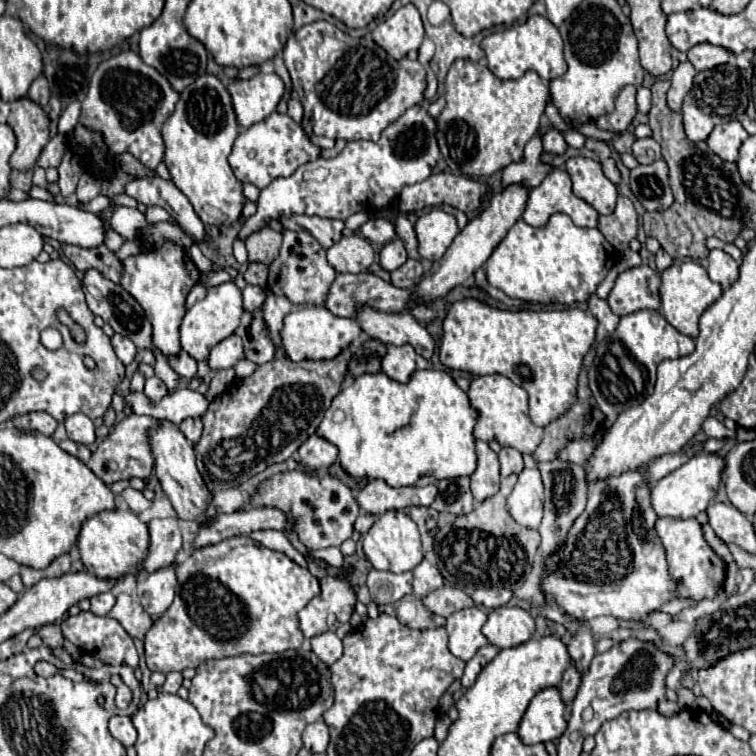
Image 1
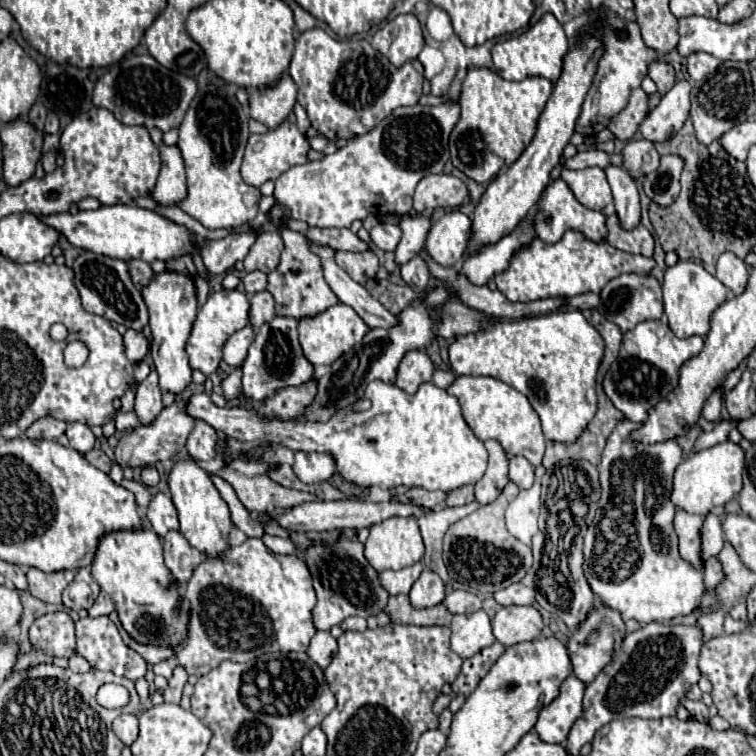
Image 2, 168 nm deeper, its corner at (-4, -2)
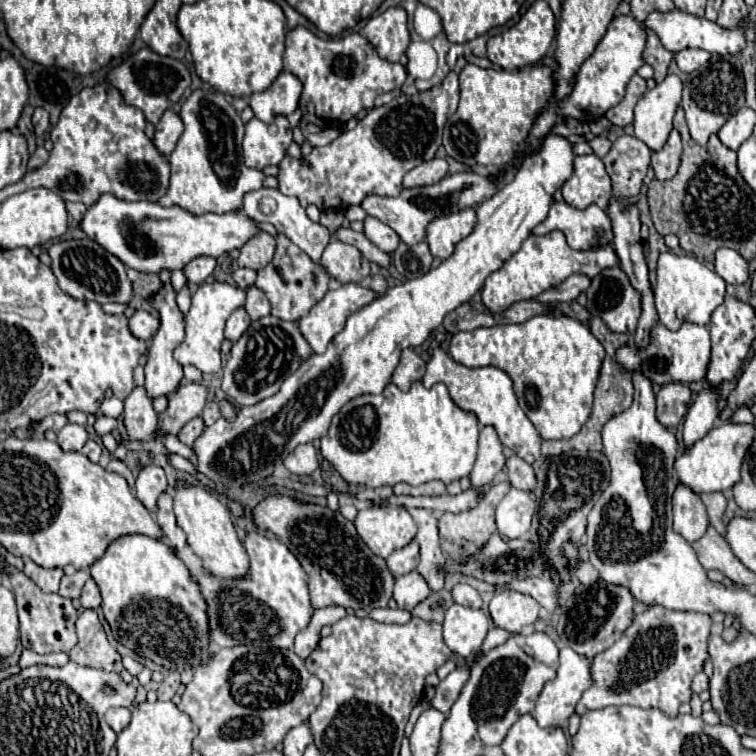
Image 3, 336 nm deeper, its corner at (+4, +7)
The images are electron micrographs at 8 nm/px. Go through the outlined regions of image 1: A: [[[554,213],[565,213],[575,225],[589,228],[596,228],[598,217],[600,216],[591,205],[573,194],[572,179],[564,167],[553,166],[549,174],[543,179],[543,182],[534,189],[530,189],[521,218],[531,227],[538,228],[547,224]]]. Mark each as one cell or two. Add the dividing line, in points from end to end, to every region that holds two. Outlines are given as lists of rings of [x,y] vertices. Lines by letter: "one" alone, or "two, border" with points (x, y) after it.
A: one

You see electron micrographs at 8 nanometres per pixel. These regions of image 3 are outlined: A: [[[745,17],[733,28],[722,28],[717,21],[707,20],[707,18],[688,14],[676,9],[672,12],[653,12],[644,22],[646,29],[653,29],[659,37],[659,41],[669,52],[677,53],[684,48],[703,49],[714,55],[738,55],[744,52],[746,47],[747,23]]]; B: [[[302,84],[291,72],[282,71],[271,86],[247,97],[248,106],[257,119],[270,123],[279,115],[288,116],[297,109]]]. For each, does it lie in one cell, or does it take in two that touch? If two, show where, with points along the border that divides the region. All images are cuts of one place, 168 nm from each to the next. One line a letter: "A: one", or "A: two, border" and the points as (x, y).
A: one
B: one

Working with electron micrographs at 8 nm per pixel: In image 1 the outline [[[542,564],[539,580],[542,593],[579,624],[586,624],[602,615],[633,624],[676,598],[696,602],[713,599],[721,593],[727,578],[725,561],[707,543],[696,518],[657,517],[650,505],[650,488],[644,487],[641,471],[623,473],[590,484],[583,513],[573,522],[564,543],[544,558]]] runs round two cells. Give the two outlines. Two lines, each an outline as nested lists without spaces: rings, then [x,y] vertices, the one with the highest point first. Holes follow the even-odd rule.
[[[641,471],[597,480],[588,486],[586,507],[573,522],[561,546],[543,559],[540,589],[544,596],[554,601],[579,624],[586,624],[595,617],[610,615],[618,620],[635,620],[646,617],[677,596],[677,585],[671,579],[663,544],[655,532],[657,515],[650,505],[650,488],[644,487]]]
[[[658,518],[655,532],[663,544],[668,564],[669,575],[677,585],[678,599],[692,599],[696,602],[713,599],[724,588],[727,578],[725,561],[713,551],[702,533],[702,526],[696,518],[685,520]]]

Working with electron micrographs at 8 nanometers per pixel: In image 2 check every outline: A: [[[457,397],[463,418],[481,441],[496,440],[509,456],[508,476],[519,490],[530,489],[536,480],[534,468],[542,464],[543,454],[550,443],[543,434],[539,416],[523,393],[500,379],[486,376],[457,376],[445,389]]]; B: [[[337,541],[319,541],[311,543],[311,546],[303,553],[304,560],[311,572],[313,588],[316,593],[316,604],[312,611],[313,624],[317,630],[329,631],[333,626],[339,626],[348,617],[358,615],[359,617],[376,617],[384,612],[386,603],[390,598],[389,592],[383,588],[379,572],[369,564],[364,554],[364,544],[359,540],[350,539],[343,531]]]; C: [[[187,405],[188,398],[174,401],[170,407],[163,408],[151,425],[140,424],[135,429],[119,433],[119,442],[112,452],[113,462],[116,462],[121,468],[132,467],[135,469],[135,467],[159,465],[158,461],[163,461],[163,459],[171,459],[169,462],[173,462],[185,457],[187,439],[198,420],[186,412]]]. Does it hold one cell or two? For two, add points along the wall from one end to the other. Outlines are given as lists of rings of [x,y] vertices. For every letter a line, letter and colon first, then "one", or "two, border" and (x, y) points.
A: two, border (509, 457), (512, 455), (522, 456), (533, 468)
B: one
C: one

